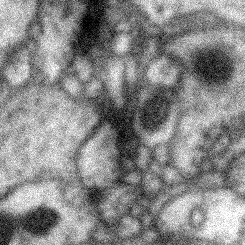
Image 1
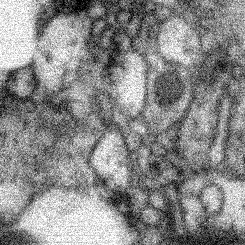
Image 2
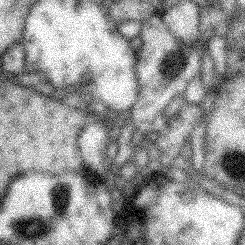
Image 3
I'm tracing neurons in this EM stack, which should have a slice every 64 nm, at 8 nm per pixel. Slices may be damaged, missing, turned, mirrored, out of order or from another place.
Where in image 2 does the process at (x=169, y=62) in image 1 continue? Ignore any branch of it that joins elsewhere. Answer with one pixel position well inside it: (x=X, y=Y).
(x=178, y=42)

